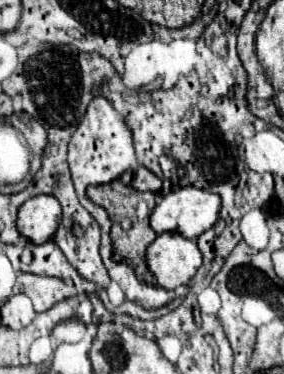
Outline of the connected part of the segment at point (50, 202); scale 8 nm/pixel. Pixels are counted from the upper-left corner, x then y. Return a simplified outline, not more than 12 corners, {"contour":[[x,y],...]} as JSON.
{"contour":[[39,194],[17,214],[19,232],[35,244],[61,222],[55,196]]}

